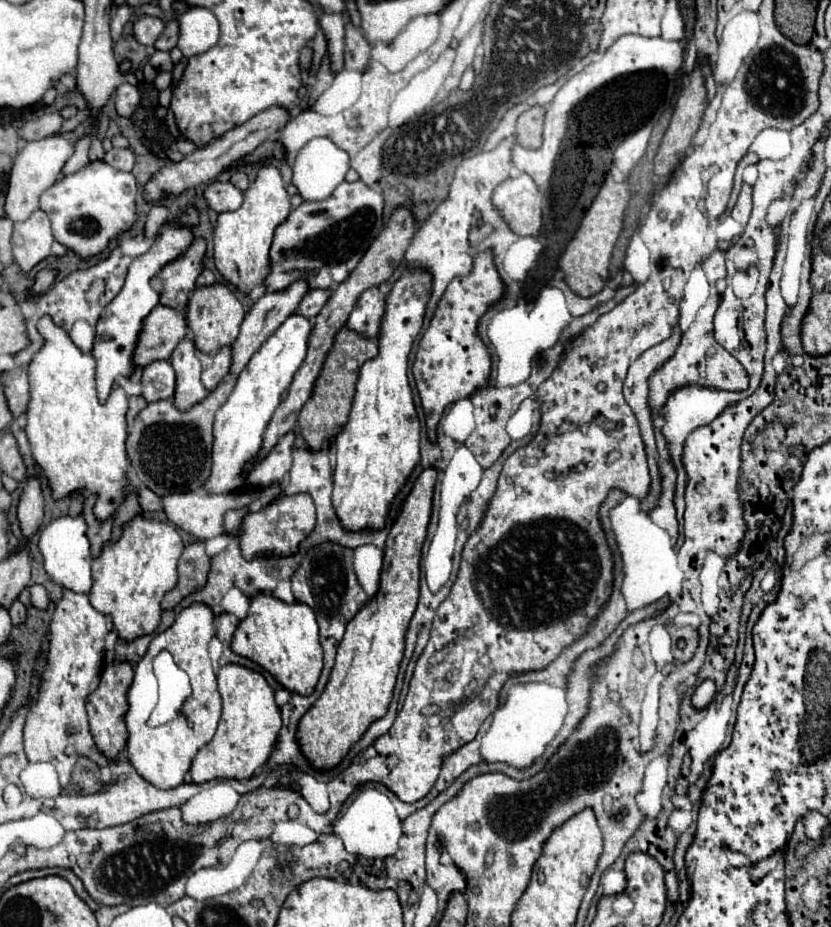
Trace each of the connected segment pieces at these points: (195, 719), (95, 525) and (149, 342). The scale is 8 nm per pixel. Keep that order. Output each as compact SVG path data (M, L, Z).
M192 605L184 609L174 625L166 629L164 633L156 635L146 651L146 655L140 659L136 667L152 667L154 657L160 651L170 651L176 665L184 669L190 677L192 695L182 705L178 719L160 725L160 727L148 727L146 715L134 715L134 709L130 709L130 715L126 719L128 725L128 745L126 753L134 769L148 781L154 783L158 789L174 789L184 783L186 773L190 771L192 759L198 753L200 747L204 747L216 733L216 725L220 721L222 700L218 687L216 687L216 675L210 663L208 655L208 643L214 637L214 613L206 605Z
M88 497L86 503L84 503L84 521L86 521L86 537L90 541L90 553L92 553L92 559L96 559L104 545L108 543L110 539L110 531L112 531L112 521L104 521L104 523L98 523L94 513L92 513L92 505L94 505L96 497Z
M158 305L146 317L146 327L142 327L142 335L138 339L134 363L138 367L146 367L158 359L170 359L174 347L186 337L186 331L188 319L184 309Z

